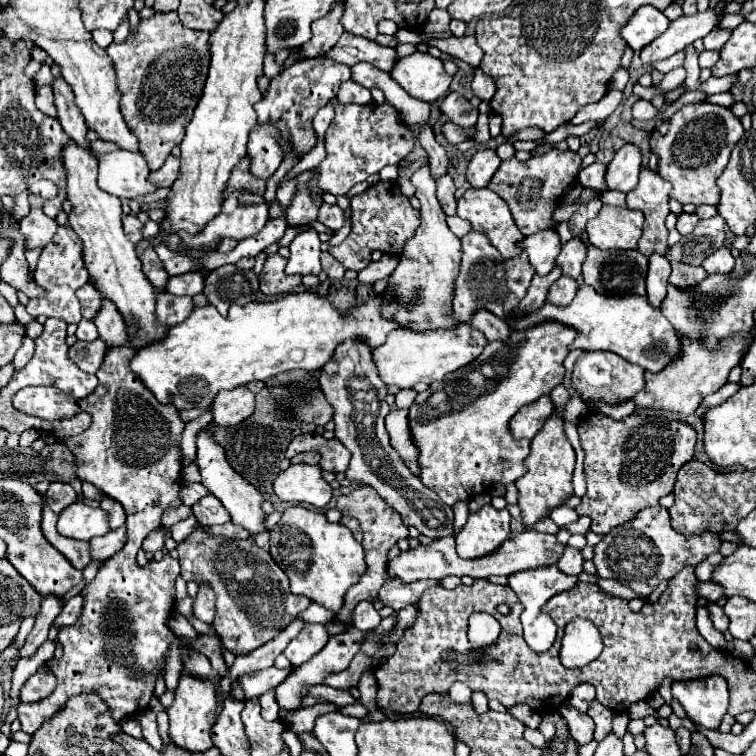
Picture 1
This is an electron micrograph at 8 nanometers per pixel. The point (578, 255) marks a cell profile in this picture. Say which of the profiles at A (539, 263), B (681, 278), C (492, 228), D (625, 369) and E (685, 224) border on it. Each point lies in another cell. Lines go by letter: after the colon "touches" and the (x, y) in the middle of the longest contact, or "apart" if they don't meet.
A: touches (558, 255)
B: apart
C: apart
D: apart
E: apart

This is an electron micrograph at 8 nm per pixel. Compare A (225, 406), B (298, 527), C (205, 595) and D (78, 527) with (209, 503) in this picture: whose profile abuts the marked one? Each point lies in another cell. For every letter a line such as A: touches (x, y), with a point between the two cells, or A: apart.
A: apart
B: apart
C: apart
D: apart

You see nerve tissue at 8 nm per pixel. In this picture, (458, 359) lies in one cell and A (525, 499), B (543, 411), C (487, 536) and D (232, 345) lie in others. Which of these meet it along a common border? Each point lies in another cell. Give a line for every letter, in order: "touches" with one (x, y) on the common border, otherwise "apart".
A: apart
B: apart
C: apart
D: touches (386, 337)

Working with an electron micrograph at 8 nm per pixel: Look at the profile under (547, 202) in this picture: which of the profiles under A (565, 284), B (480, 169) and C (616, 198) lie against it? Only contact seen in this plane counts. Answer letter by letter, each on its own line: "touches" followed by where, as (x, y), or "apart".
A: apart
B: touches (493, 174)
C: apart

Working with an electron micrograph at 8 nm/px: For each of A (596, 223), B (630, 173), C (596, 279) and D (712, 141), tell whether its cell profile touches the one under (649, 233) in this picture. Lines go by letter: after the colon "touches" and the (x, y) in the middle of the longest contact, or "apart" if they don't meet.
A: touches (643, 221)
B: touches (637, 182)
C: touches (641, 253)
D: touches (667, 182)

